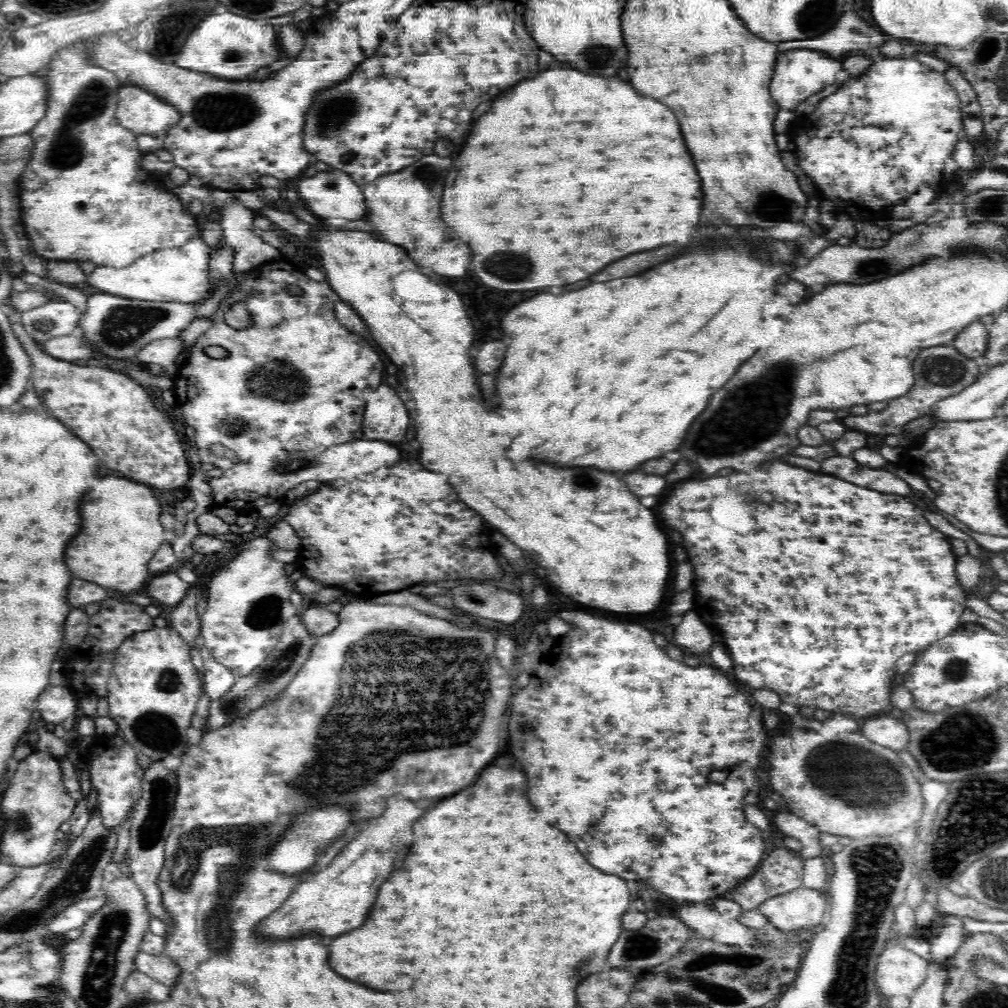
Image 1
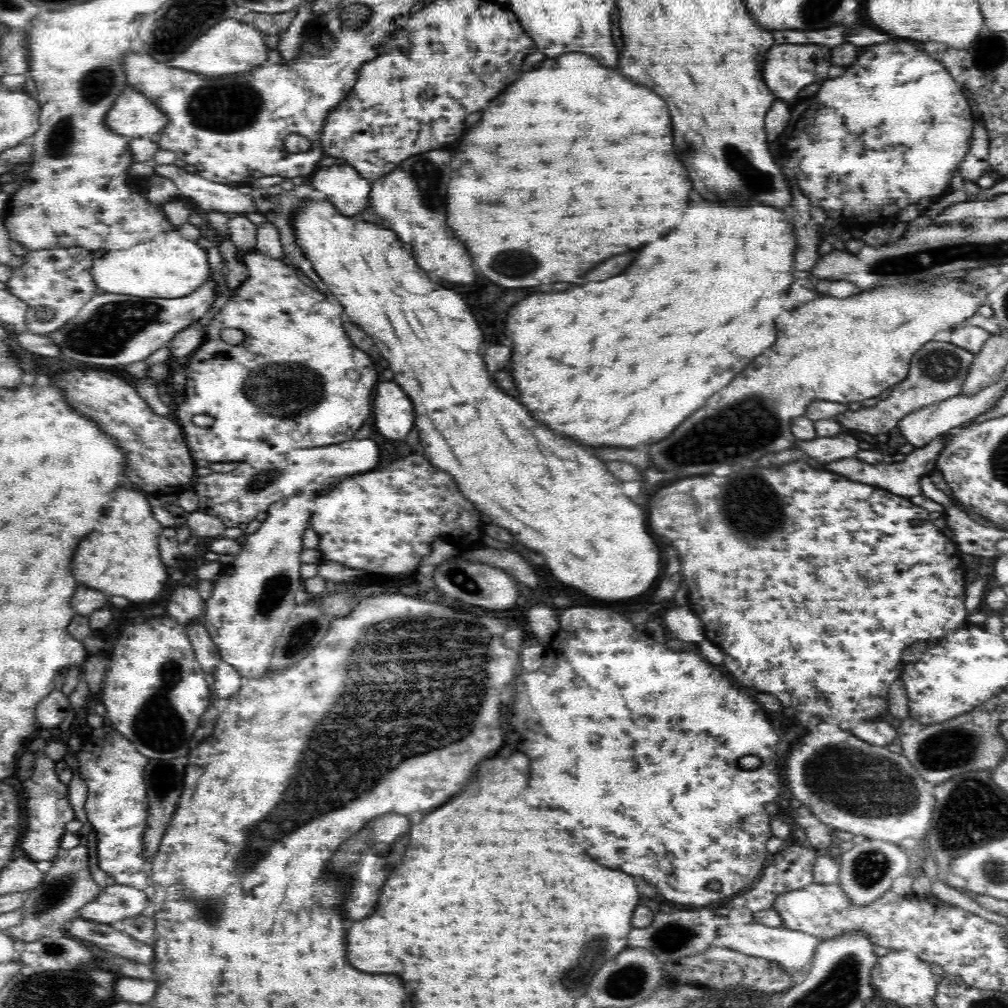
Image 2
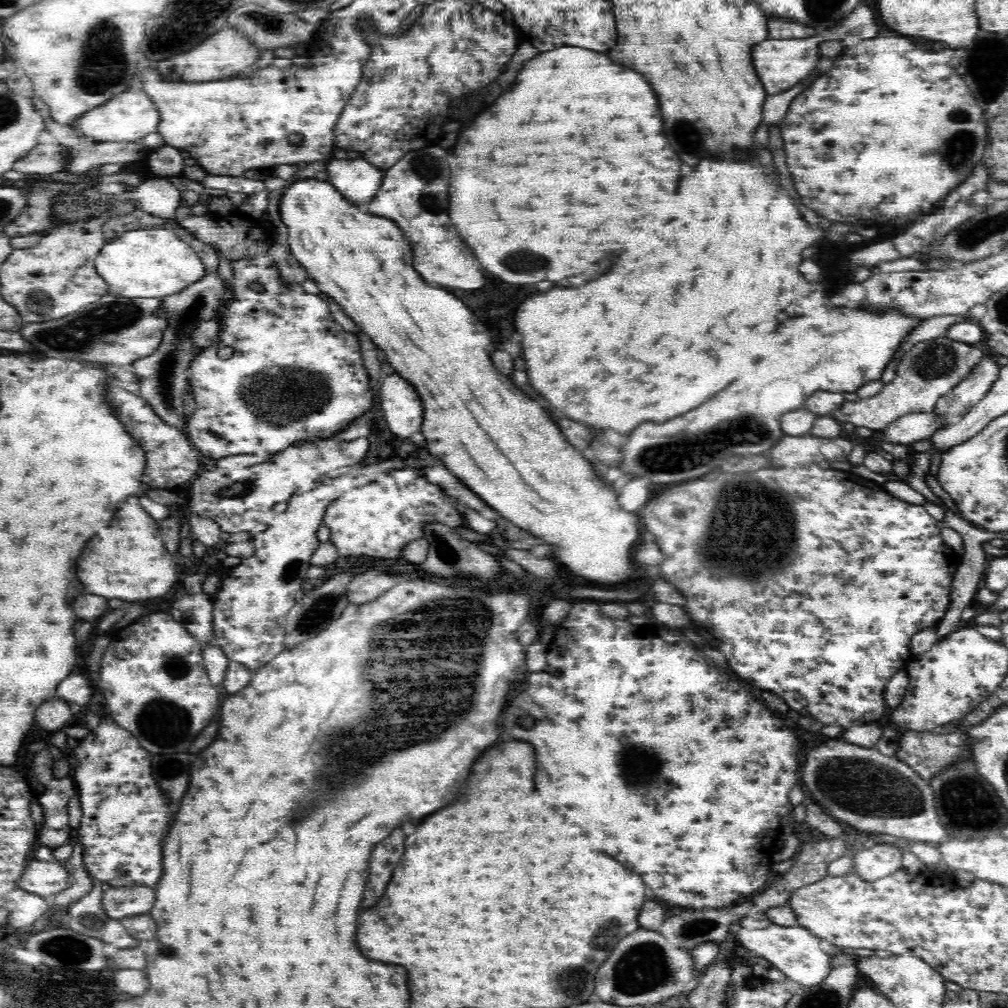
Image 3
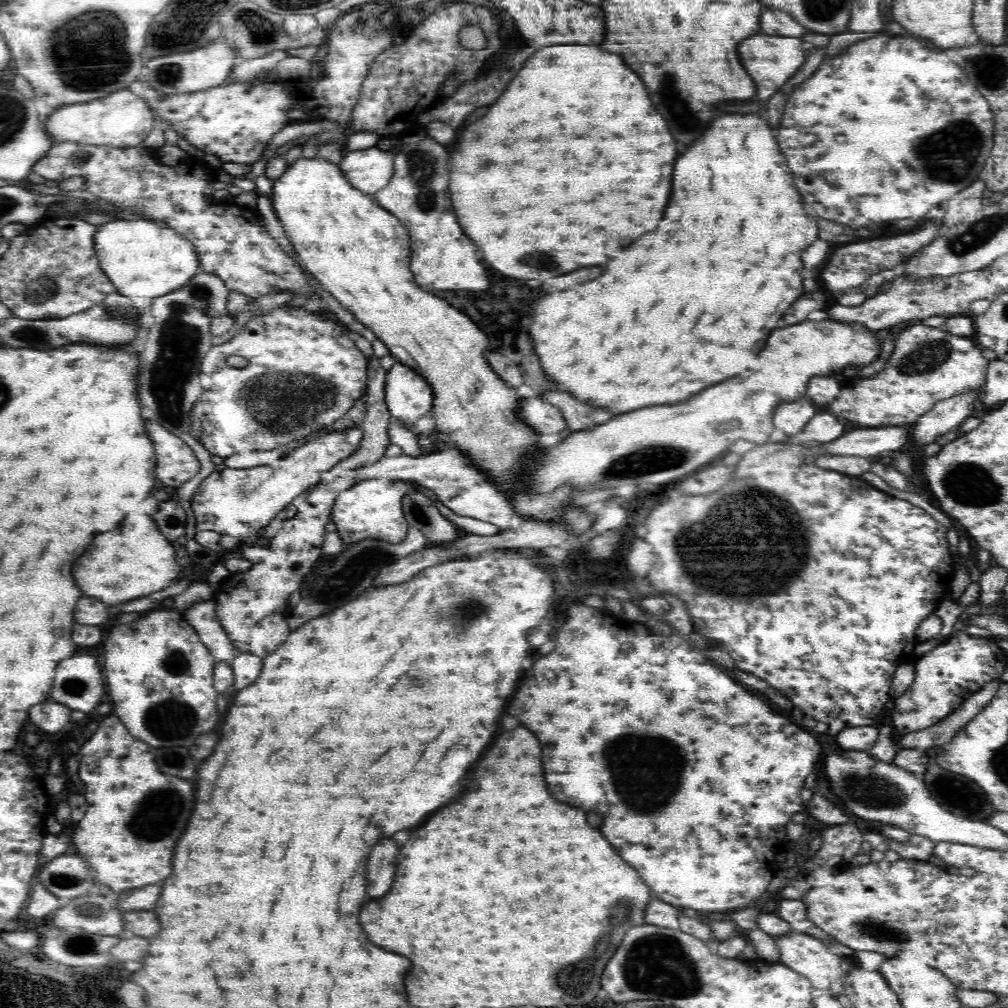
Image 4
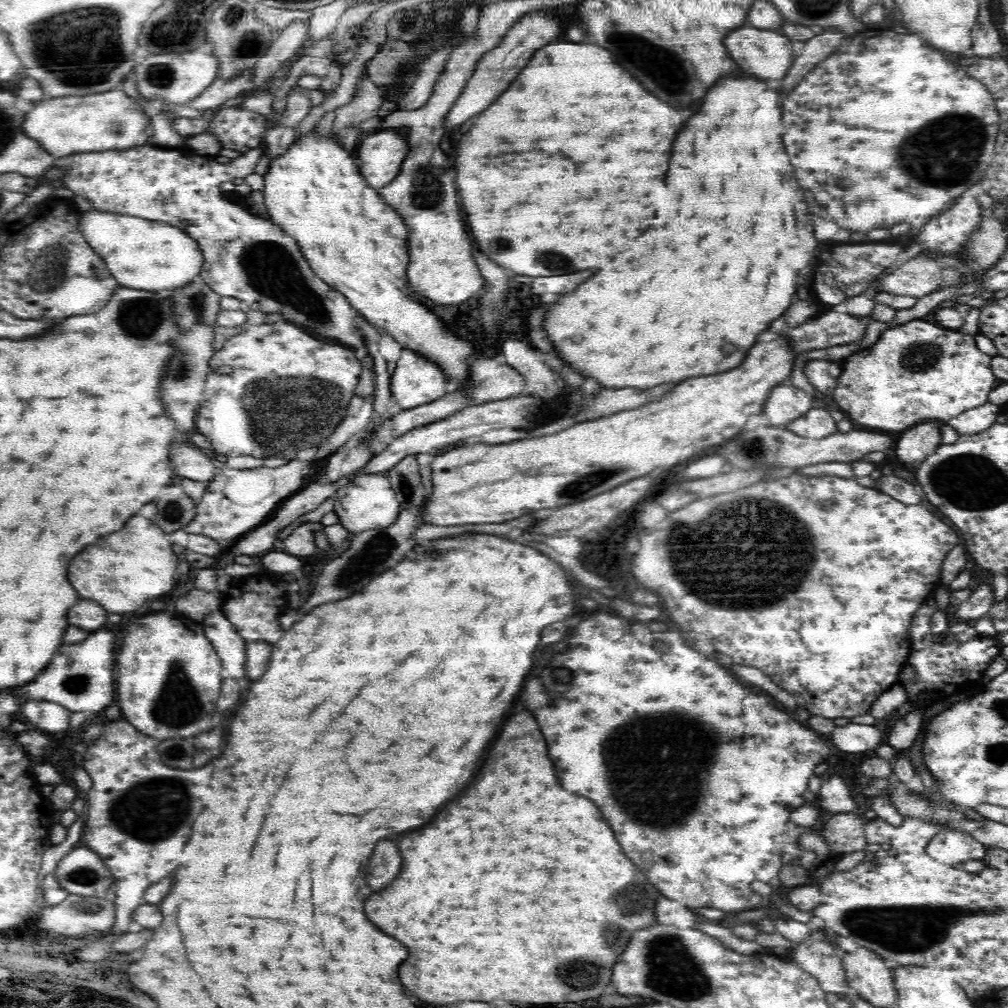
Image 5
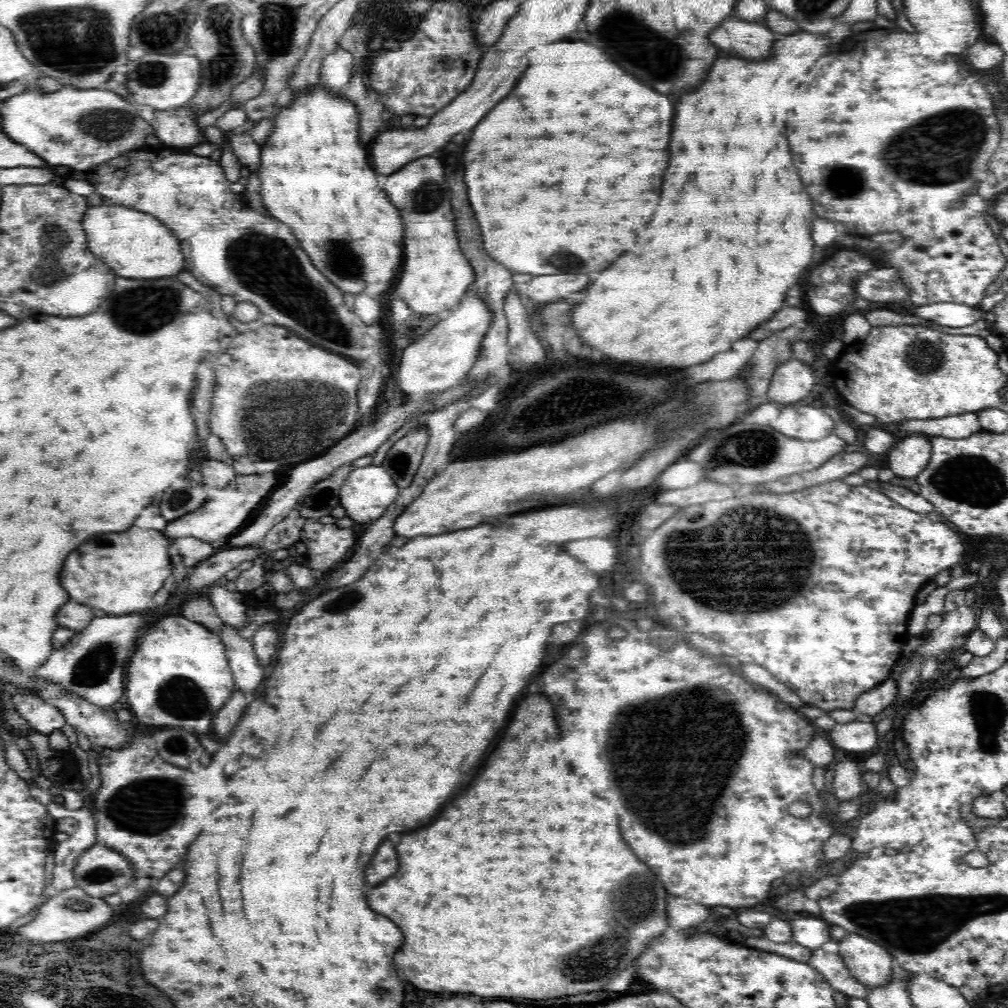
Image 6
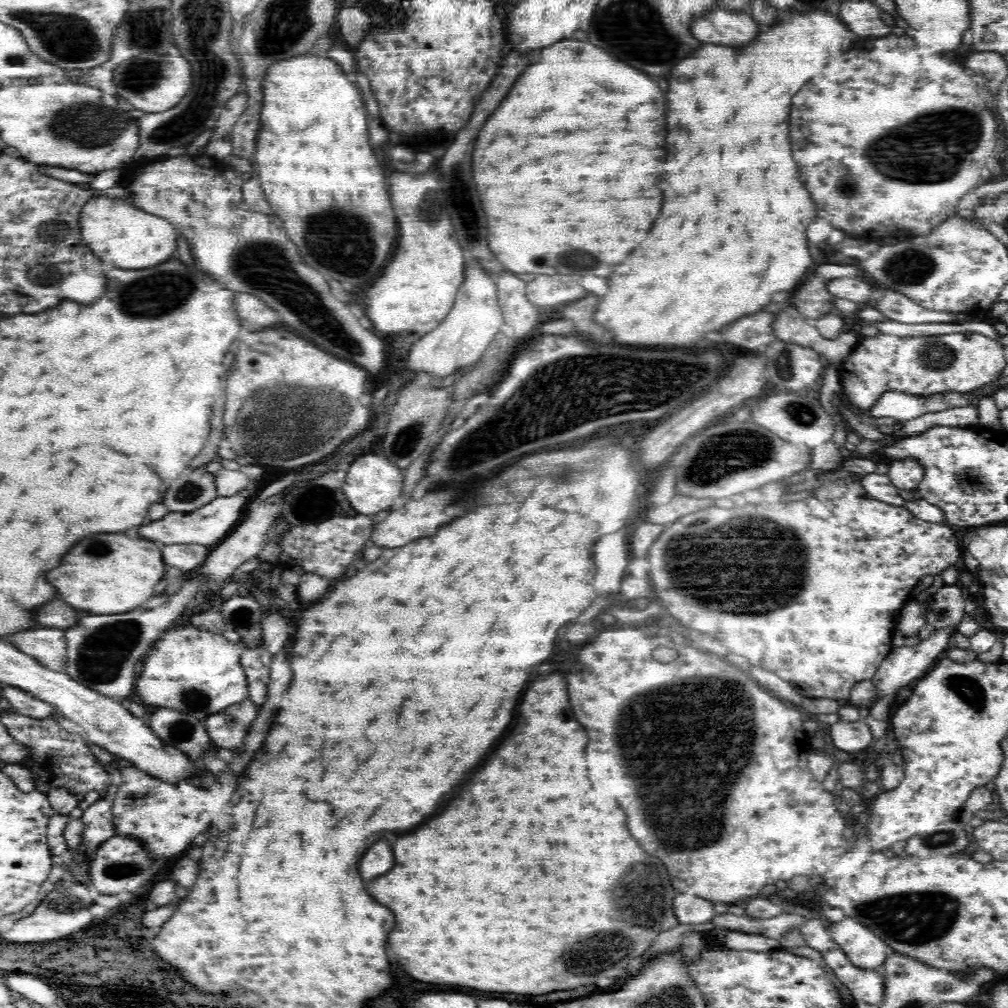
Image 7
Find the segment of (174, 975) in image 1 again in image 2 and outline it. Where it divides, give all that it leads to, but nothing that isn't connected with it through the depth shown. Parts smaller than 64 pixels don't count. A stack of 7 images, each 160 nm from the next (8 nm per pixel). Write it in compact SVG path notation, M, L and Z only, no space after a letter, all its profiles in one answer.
M76 917L67 925L65 931L99 946L101 949L112 952L113 955L140 964L150 965L154 960L152 945L136 941L126 933L112 927L112 924L100 923L86 917Z

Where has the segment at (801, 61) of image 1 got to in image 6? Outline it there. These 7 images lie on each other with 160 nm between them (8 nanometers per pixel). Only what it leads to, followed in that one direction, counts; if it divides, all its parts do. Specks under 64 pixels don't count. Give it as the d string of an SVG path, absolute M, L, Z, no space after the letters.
M728 18L726 22L722 22L722 26L710 32L710 40L716 46L730 52L730 56L738 56L744 60L768 58L772 50L772 42L778 38L784 38L784 36L778 36L778 34L774 36L774 32L762 24L728 20Z

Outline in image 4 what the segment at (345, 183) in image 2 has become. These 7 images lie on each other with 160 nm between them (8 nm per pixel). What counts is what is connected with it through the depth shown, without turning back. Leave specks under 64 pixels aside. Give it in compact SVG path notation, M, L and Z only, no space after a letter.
M372 147L347 151L338 165L352 186L366 194L374 194L388 186L394 174L394 158L392 152Z

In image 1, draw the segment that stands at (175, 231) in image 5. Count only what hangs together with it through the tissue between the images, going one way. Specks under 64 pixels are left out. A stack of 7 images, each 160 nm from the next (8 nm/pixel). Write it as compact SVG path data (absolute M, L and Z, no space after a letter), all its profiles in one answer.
M199 234L186 244L175 249L158 249L146 254L124 268L96 266L87 274L86 282L101 293L116 294L138 300L160 302L196 302L210 296L215 288L209 282L208 265L210 265L213 247L204 243Z

